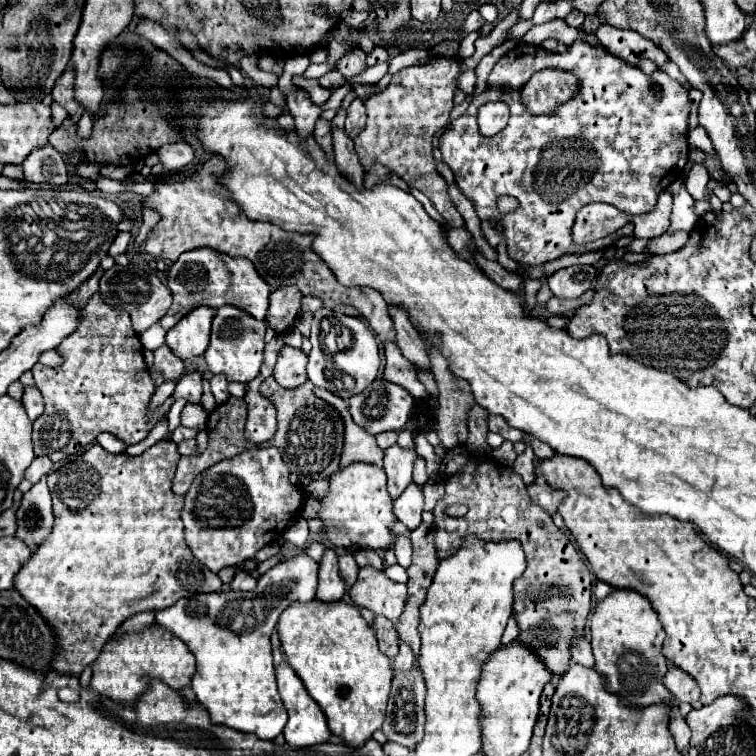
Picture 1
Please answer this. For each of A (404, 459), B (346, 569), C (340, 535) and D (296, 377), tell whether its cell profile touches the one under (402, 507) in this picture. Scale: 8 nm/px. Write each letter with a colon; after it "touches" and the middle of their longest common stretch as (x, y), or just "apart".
A: touches (402, 491)
B: apart
C: touches (394, 510)
D: apart

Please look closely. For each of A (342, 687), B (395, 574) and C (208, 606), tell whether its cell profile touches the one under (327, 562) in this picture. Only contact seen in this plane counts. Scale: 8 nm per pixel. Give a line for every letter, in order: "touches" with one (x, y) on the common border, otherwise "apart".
A: touches (328, 601)
B: apart
C: touches (318, 580)

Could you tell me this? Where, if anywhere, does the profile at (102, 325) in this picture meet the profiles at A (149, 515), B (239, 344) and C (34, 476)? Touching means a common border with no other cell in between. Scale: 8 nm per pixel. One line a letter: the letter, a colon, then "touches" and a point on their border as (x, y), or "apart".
A: touches (77, 455)
B: apart
C: touches (48, 457)

